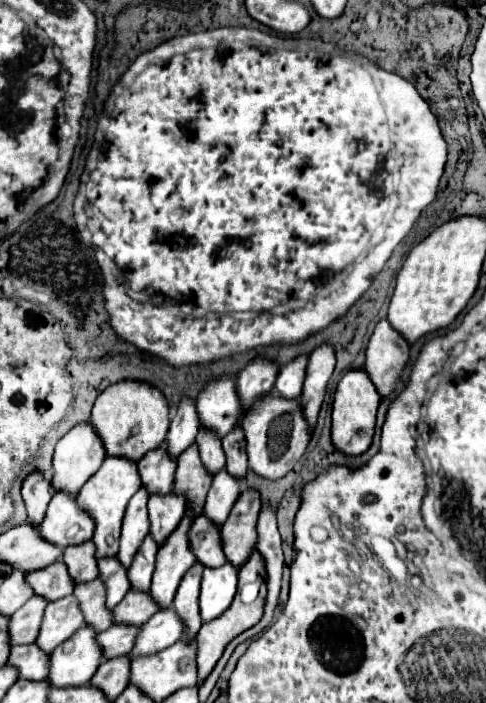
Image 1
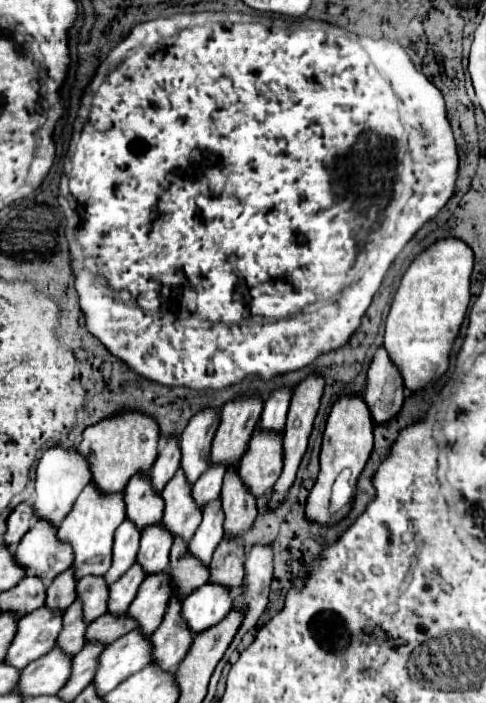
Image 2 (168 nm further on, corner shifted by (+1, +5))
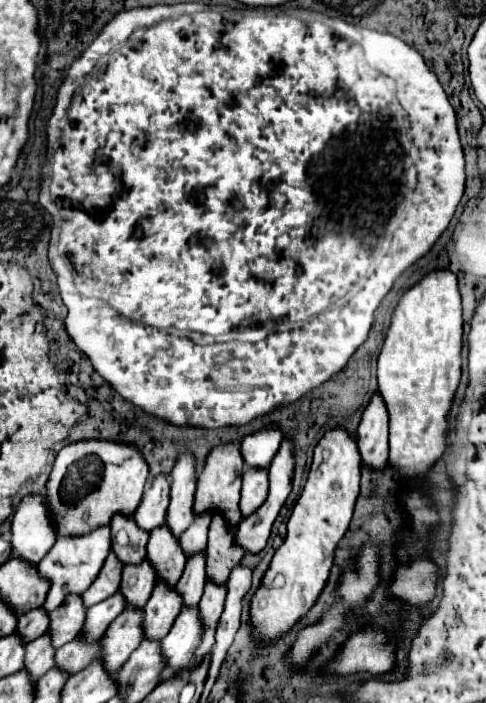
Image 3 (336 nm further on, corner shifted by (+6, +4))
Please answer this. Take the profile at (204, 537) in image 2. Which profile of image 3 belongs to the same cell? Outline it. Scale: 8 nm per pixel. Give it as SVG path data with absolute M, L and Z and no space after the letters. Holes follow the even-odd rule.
M205 550L195 552L191 558L187 558L185 570L181 580L177 582L177 592L183 596L185 606L197 606L203 594L203 584L205 584Z

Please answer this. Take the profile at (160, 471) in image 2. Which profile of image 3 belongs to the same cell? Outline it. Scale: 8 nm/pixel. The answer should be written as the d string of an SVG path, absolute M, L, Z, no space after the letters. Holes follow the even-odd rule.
M153 476L153 480L149 480L149 488L143 494L143 500L137 512L133 514L133 518L143 530L151 532L155 526L161 526L165 522L167 506L169 506L167 476Z

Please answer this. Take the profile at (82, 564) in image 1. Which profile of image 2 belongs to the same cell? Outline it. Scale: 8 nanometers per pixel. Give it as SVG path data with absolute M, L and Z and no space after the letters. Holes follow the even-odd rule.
M70 569L58 575L58 579L54 579L54 583L50 583L50 587L46 589L46 607L56 609L56 611L66 611L76 599L74 595L76 583L78 581L70 575Z

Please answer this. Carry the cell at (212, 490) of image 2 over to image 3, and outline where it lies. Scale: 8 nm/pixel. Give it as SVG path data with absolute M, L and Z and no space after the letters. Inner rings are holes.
M199 512L193 516L193 524L181 534L181 546L187 556L205 548L207 544L207 530L211 524L211 512Z

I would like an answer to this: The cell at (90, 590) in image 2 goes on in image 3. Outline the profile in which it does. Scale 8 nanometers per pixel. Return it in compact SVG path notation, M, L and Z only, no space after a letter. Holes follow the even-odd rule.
M67 596L65 604L61 604L61 608L55 608L51 612L49 630L53 634L53 646L59 648L69 640L73 640L83 630L85 616L87 616L87 608L83 604L83 598Z

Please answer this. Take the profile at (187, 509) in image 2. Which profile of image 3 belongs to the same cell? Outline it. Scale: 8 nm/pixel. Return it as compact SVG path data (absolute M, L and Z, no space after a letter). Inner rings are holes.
M167 524L153 528L153 534L147 544L147 556L157 568L157 576L163 578L169 586L175 586L183 574L187 556L179 544L179 538L169 532Z

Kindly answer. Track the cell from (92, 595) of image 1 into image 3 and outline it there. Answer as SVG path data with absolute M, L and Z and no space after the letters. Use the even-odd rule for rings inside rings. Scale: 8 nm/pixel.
M47 632L29 644L25 668L29 668L29 672L35 678L41 678L47 670L51 670L55 666L53 656L55 656L55 646L51 642L51 632Z

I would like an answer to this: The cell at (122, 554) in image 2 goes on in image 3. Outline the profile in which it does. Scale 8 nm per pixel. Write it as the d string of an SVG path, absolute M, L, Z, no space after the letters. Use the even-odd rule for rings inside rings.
M111 550L107 560L105 560L105 566L101 568L101 572L97 576L97 580L91 584L89 590L83 592L85 606L89 608L89 606L109 598L111 594L115 594L119 584L121 584L121 572L123 572L123 564L121 564L121 560L117 560L113 556L113 550Z

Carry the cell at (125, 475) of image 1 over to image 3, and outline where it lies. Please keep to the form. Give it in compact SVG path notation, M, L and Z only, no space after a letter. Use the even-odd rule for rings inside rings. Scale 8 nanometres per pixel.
M103 524L101 528L95 528L93 532L87 532L87 534L59 536L57 542L53 544L53 548L45 554L45 560L41 560L41 564L39 564L41 576L47 576L49 582L51 582L51 590L49 590L49 596L43 604L43 608L47 612L55 610L57 606L63 604L63 598L69 592L83 594L95 582L97 574L101 572L109 548L111 548L111 528L109 528L109 524Z

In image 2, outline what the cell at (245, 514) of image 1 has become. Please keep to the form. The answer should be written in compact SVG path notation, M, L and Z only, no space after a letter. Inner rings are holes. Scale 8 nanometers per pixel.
M224 539L214 551L208 583L216 583L228 589L240 589L244 575L242 563L244 563L244 549L238 543L238 539L230 539L230 543L226 543Z

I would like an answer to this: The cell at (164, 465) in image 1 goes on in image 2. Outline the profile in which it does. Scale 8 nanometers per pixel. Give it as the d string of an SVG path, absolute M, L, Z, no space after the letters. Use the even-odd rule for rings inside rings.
M134 475L124 491L126 517L138 531L156 525L162 519L162 497L150 491L148 475Z

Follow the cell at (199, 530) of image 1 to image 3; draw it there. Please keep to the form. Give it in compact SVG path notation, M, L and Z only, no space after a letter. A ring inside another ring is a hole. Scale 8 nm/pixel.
M155 584L151 598L145 604L145 638L161 640L173 620L181 612L181 596L177 596L175 588L165 588L165 584Z

